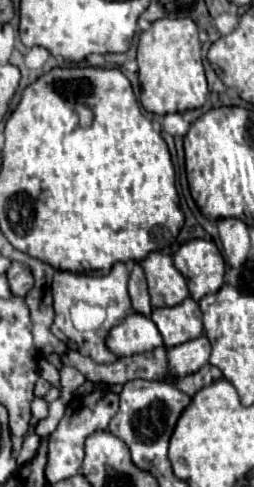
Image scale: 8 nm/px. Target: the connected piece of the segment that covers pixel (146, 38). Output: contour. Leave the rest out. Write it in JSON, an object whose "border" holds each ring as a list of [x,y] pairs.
{"border":[[[190,18],[152,22],[152,26],[140,34],[136,62],[142,84],[140,102],[146,112],[164,116],[170,112],[186,112],[204,106],[208,98],[208,86],[200,58],[198,30]]]}

